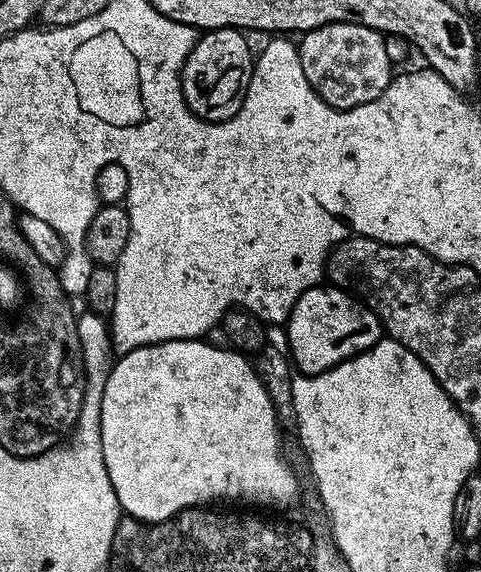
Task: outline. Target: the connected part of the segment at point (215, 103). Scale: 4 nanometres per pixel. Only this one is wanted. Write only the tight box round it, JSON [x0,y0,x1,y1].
[182,27,256,123]

